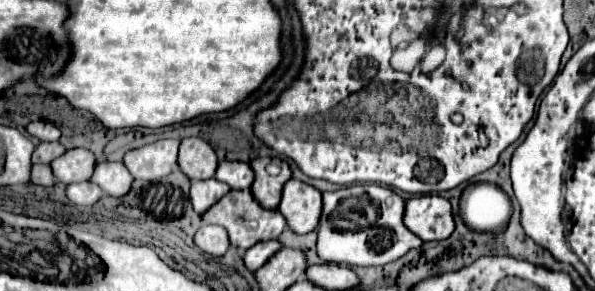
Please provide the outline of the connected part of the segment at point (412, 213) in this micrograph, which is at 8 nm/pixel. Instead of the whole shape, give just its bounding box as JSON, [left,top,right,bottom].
[404,195,454,241]

